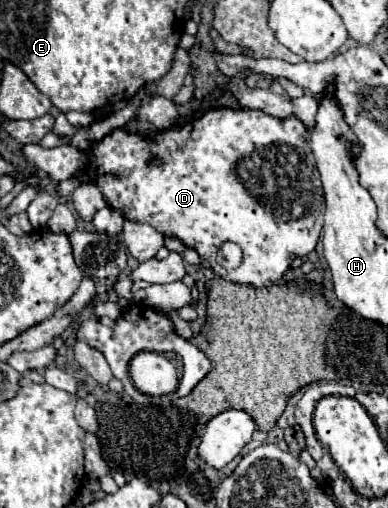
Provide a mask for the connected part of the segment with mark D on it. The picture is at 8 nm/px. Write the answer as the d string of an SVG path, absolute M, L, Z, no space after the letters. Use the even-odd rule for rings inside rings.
M214 107L214 109L206 109L202 117L198 119L190 119L184 123L174 123L168 129L158 131L152 137L140 135L140 133L130 133L126 129L114 129L108 135L104 135L104 139L100 139L98 143L94 143L90 149L86 149L86 167L78 169L74 173L74 177L80 183L94 183L102 193L106 203L120 211L124 219L128 221L138 221L138 223L148 223L154 229L158 229L162 235L166 237L178 237L186 247L196 249L200 257L208 259L212 263L212 269L226 281L232 283L244 283L244 285L252 285L252 287L268 287L276 281L280 281L280 277L290 269L290 257L308 257L310 251L314 251L318 237L320 237L320 229L322 229L322 215L324 215L324 193L322 193L322 183L320 183L320 173L316 173L316 161L312 155L312 149L308 145L306 139L306 127L298 117L272 117L260 109L230 109L230 107ZM232 241L236 245L240 245L244 257L242 257L242 265L226 271L224 267L218 265L216 261L216 251L222 243Z

